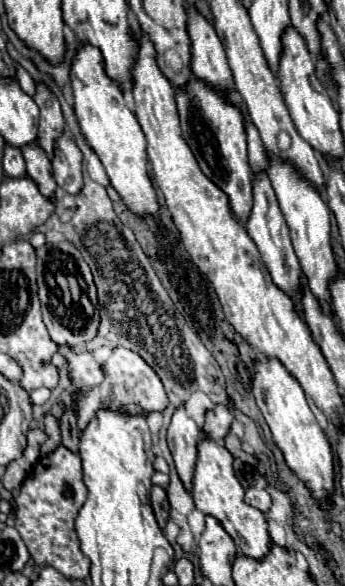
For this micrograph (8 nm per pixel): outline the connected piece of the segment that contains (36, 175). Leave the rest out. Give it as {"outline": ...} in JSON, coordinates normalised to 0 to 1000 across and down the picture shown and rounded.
{"outline":[[[96,239],[90,246],[61,249],[61,259],[67,259],[67,270],[78,276],[78,297],[113,314],[119,328],[136,338],[159,338],[165,314],[148,300],[148,276],[142,276],[136,259],[119,253],[113,239]]]}

